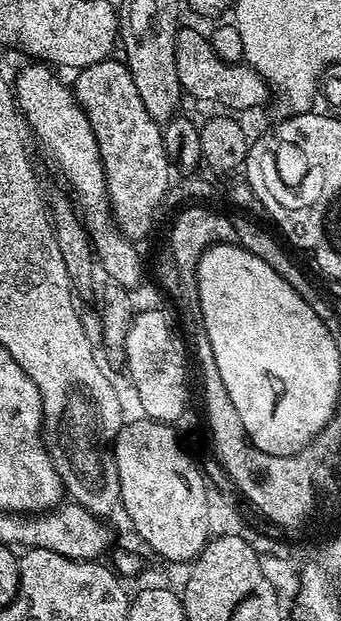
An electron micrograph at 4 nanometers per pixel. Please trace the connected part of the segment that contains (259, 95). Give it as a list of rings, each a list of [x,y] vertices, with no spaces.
[[[182,27],[177,33],[175,58],[182,89],[188,95],[190,92],[197,100],[218,100],[225,107],[222,109],[237,113],[245,112],[248,108],[261,108],[271,97],[269,85],[256,70],[244,62],[226,64],[223,58],[219,58],[219,54],[215,54],[204,31],[201,33],[193,28]]]

